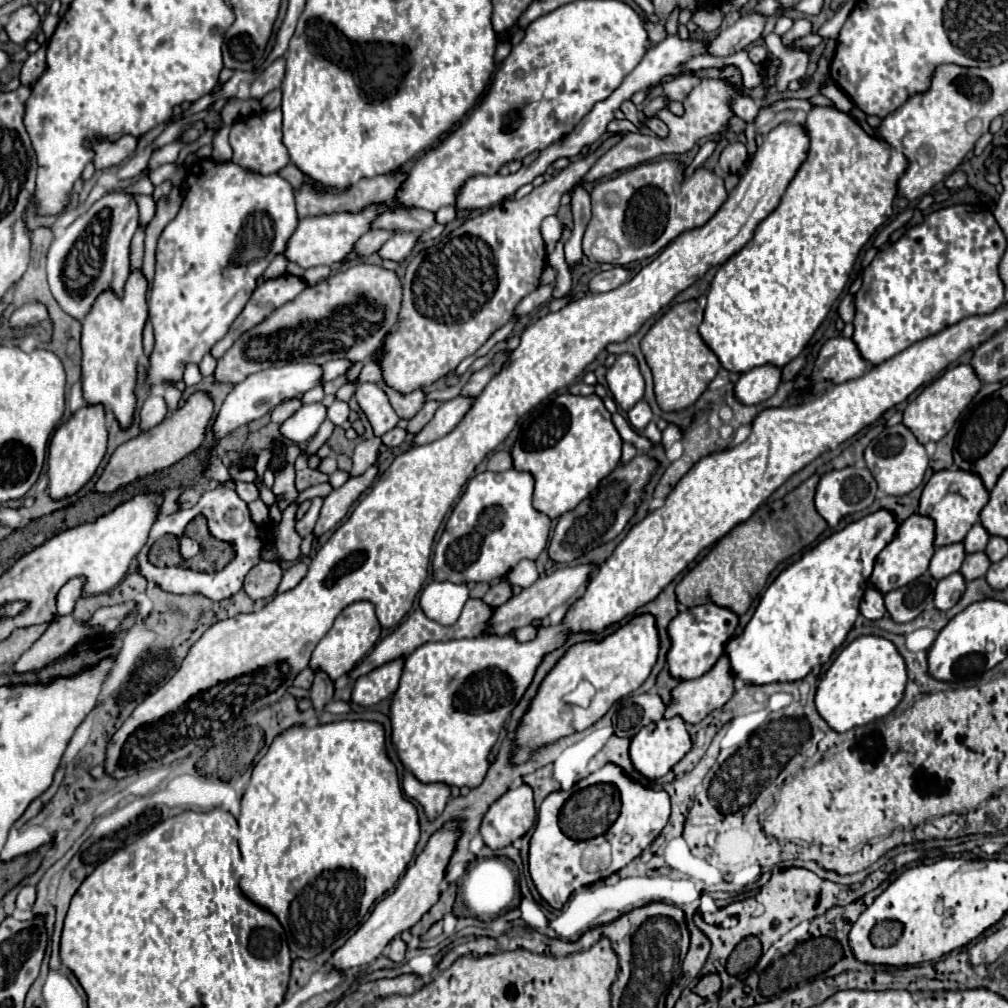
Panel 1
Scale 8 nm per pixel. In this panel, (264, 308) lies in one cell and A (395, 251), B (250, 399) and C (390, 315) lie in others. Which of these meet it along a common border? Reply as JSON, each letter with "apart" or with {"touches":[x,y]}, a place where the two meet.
{"A":"apart","B":"apart","C":{"touches":[263,320]}}

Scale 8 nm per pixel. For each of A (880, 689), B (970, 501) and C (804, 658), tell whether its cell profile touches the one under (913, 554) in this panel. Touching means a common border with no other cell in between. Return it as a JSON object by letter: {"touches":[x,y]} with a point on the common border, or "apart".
{"A":"apart","B":{"touches":[933,526]},"C":{"touches":[879,552]}}

